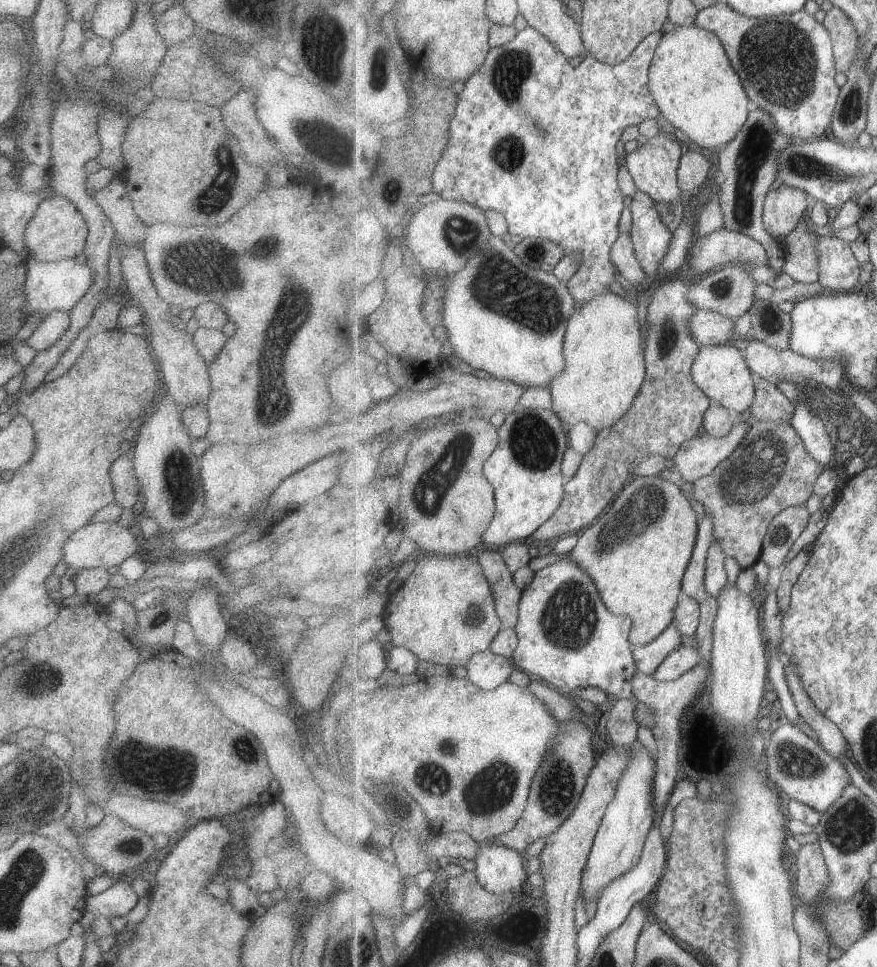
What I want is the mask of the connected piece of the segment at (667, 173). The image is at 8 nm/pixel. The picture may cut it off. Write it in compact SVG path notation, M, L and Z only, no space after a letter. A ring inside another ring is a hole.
M667 133L657 134L653 138L648 138L646 144L638 145L637 148L627 156L626 168L631 174L635 187L639 191L651 194L657 203L666 202L671 204L680 199L681 186L679 186L679 178L677 170L681 164L685 146L680 141L680 136L675 136L675 140L671 140L671 135Z

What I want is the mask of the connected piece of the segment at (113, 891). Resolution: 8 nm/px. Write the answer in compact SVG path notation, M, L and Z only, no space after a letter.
M117 877L113 885L96 896L86 896L85 911L97 916L123 917L129 913L138 901L130 883L122 877Z

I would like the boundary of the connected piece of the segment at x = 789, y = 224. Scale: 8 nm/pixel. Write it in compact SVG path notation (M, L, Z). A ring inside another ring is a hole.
M780 185L773 189L765 200L765 228L777 241L784 241L795 230L799 218L813 201L801 188Z

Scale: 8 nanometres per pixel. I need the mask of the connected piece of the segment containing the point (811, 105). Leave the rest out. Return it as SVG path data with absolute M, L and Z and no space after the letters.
M727 2L715 3L698 12L695 25L718 35L731 65L736 74L739 74L743 87L751 98L752 107L767 110L785 136L798 142L812 141L821 136L827 126L832 125L841 88L839 83L835 82L838 67L833 58L833 40L827 28L817 22L807 10L802 9L778 17L750 18L731 9Z

